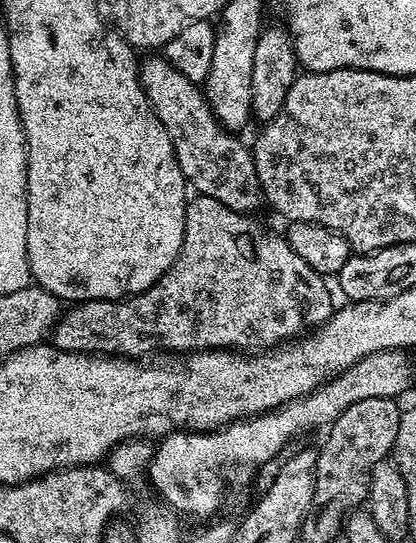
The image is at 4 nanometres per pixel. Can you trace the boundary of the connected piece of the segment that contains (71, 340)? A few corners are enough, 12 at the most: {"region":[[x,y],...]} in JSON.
{"region":[[194,195],[147,290],[51,343],[145,358],[273,350],[335,311],[280,235]]}

